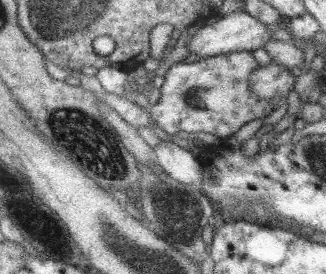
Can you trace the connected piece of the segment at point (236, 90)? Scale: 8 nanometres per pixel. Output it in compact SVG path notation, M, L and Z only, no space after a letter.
M249 51L226 52L193 63L175 63L165 74L161 98L149 108L150 115L169 135L209 132L228 138L249 120L264 118L273 111L273 104L259 100L250 91L250 72L257 65Z

